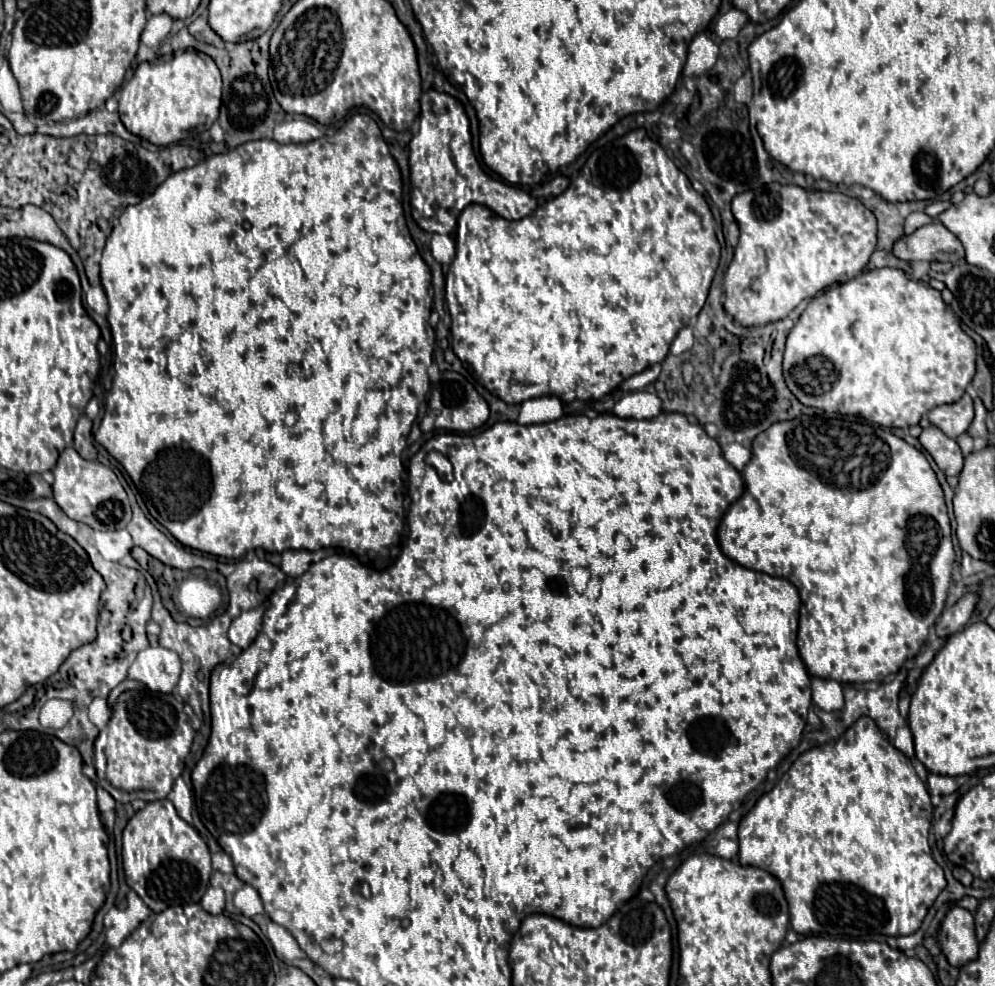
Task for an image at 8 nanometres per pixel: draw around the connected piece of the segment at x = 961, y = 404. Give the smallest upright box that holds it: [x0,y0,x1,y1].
[929,395,973,439]

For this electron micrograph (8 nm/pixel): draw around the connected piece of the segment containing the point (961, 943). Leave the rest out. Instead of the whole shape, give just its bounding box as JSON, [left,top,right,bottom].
[941,907,979,967]

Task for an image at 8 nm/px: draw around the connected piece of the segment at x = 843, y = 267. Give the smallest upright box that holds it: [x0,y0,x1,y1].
[723,183,877,327]

